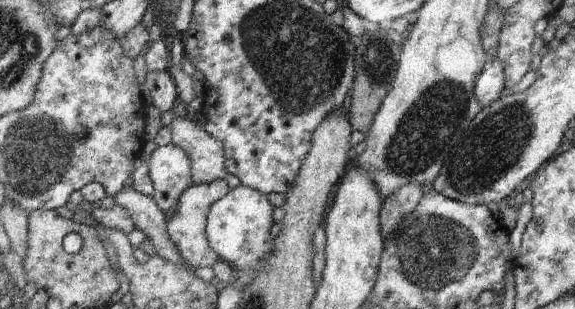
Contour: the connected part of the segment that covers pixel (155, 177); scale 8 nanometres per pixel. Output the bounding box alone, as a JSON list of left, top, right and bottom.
[146,143,193,213]

